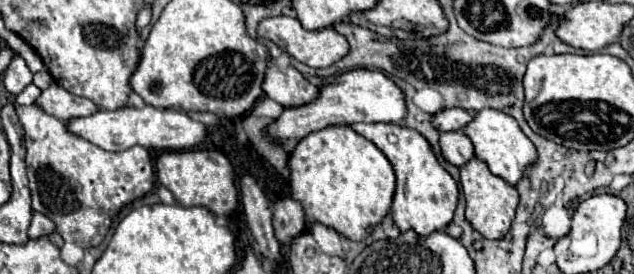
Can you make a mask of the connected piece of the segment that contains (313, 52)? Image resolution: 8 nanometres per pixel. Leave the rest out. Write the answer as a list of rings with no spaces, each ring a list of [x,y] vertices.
[[[276,16],[276,18],[268,18],[268,20],[260,22],[258,36],[276,42],[292,58],[296,58],[298,62],[302,62],[306,66],[312,66],[312,68],[332,66],[334,62],[342,60],[350,52],[350,44],[334,28],[326,28],[326,30],[320,30],[320,32],[310,32],[310,30],[304,30],[300,26],[300,22],[296,18],[290,18],[290,16]]]

